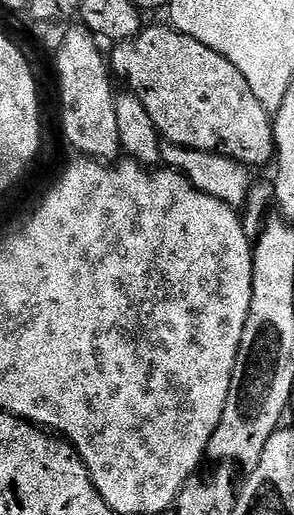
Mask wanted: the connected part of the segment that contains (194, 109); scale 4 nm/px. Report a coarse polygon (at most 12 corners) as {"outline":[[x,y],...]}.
{"outline":[[168,23],[110,53],[167,144],[249,167],[273,114]]}

